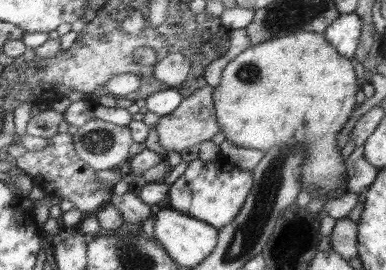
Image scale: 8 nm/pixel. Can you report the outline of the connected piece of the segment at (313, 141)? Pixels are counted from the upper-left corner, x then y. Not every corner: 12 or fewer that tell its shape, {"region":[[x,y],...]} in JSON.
{"region":[[322,33],[250,46],[214,86],[226,140],[307,149],[300,189],[348,191],[354,61]]}

